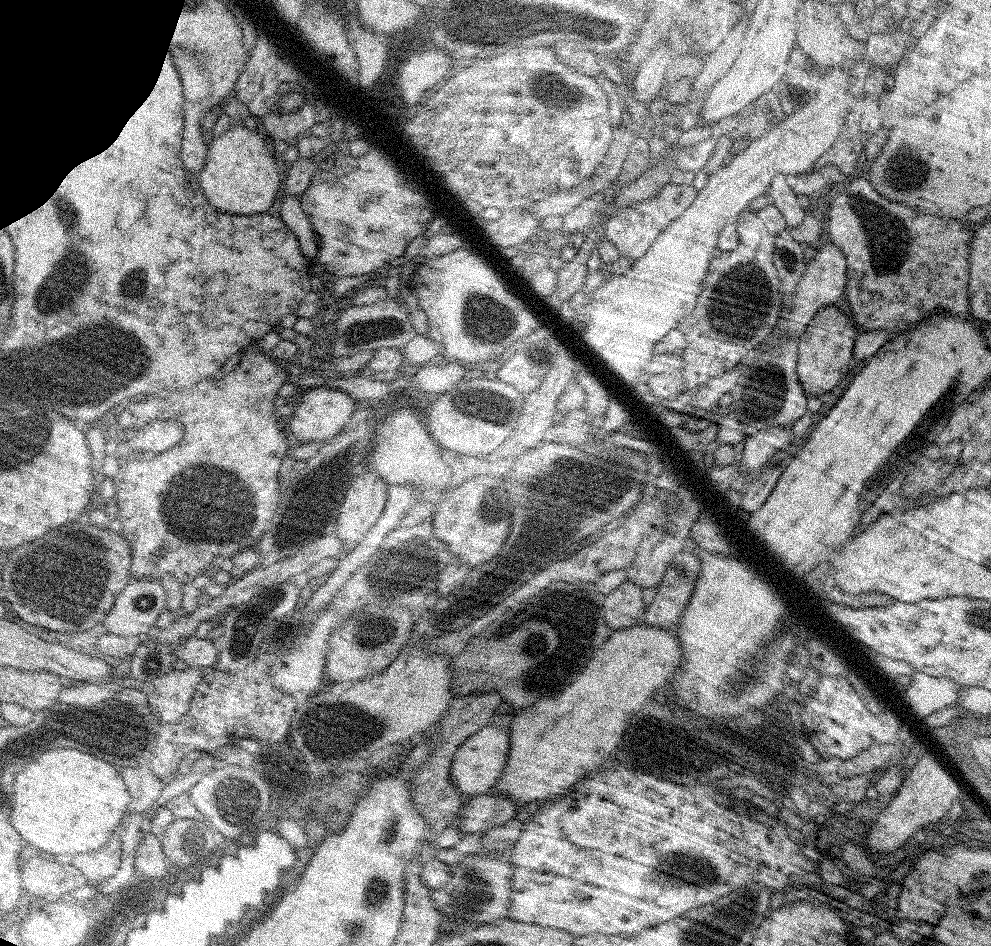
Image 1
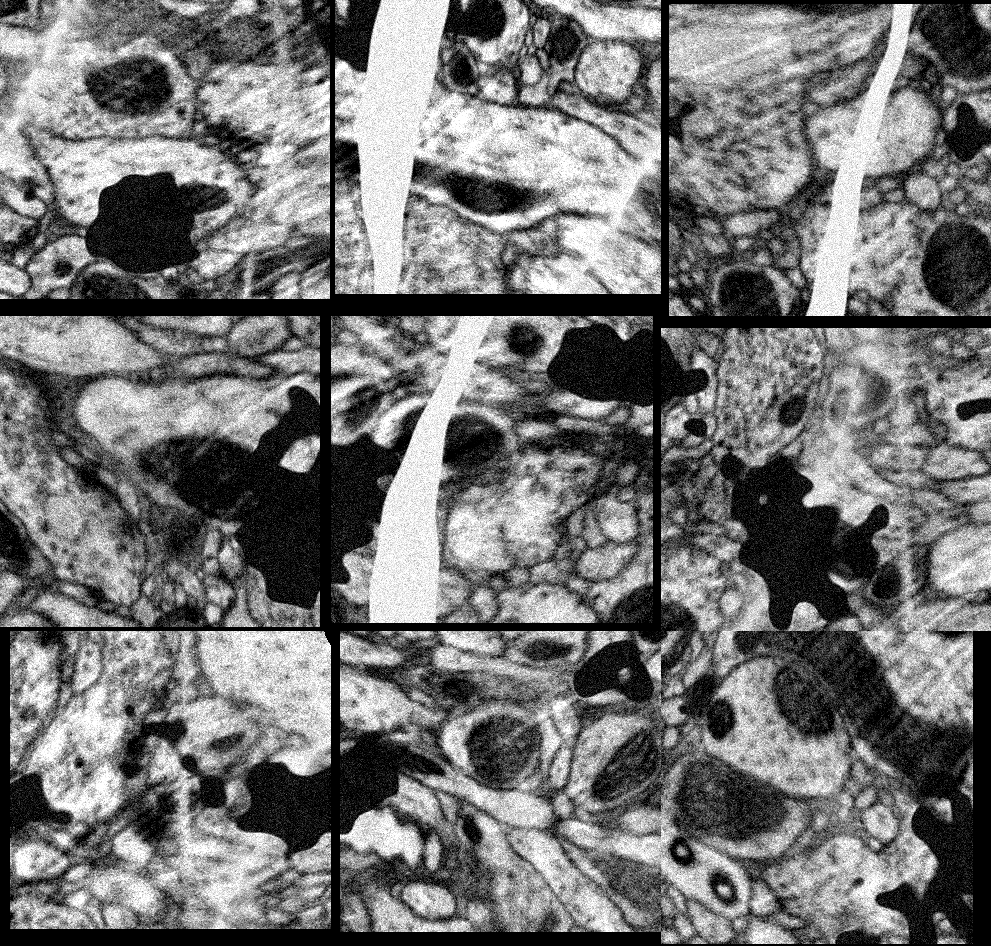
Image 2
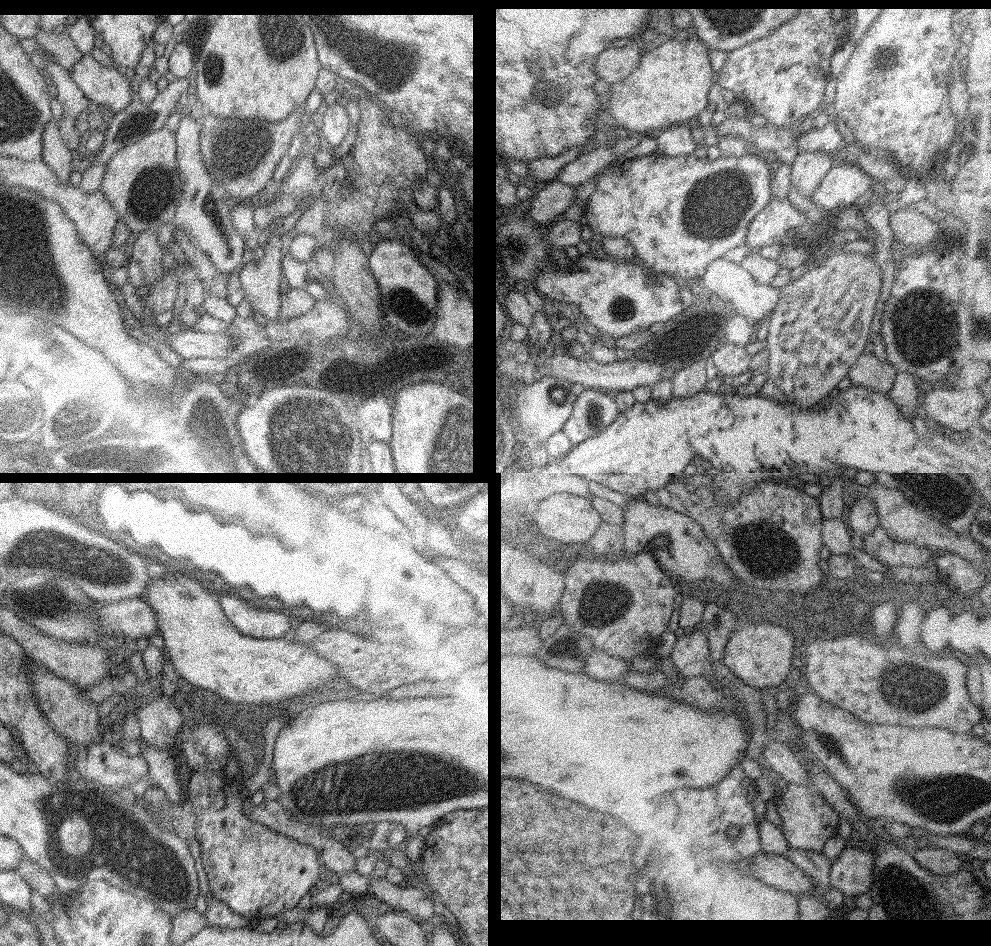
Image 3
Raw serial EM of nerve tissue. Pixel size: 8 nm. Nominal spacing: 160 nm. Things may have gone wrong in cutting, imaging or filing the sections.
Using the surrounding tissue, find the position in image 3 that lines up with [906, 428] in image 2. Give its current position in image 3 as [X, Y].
[971, 371]

